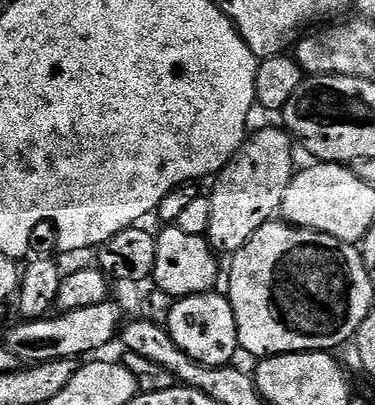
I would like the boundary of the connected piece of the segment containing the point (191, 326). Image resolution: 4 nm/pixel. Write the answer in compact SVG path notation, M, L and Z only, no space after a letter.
M218 290L206 291L174 300L170 305L171 312L165 318L167 332L185 353L189 353L189 357L193 357L193 361L210 367L226 367L235 354L240 354L237 317L233 317L233 305L226 294Z

